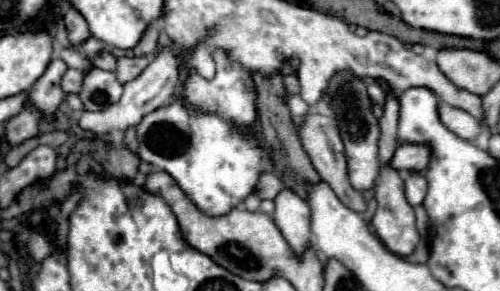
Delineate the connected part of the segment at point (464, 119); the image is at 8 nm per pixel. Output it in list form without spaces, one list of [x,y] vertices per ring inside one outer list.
[[[441,104],[439,106],[439,116],[441,116],[441,122],[453,134],[457,134],[463,140],[475,140],[479,136],[479,132],[481,132],[481,124],[471,114],[467,114],[465,110]]]

